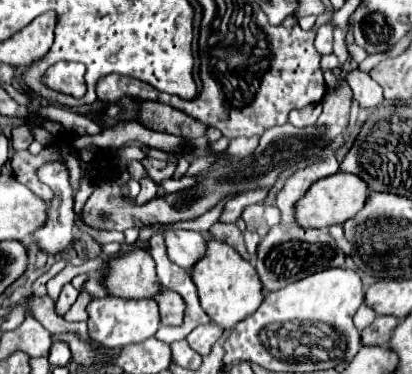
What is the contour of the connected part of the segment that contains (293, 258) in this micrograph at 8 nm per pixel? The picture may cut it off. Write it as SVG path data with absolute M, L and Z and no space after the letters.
M329 146L325 148L317 158L317 163L308 165L302 170L297 170L285 184L285 188L277 196L277 208L281 210L281 222L267 232L267 236L261 240L255 256L255 268L261 278L261 284L267 292L285 288L287 284L293 284L297 280L303 280L305 276L311 276L315 272L343 266L345 254L337 246L337 242L331 238L327 230L315 230L315 228L303 228L295 224L295 202L307 192L307 188L317 182L319 178L333 175L339 171L340 163L335 157L335 151Z

